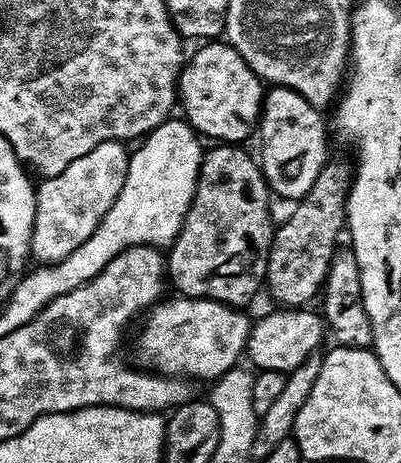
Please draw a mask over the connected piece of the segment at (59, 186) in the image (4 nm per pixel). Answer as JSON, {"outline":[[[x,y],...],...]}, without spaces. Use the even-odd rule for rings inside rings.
{"outline":[[[125,142],[96,144],[96,148],[92,148],[92,152],[84,152],[80,160],[72,160],[64,172],[42,178],[37,183],[34,192],[36,216],[30,241],[30,252],[35,263],[53,264],[72,256],[72,252],[76,252],[76,248],[80,248],[80,244],[96,232],[108,208],[116,204],[120,188],[124,188],[130,156],[131,151]]]}

